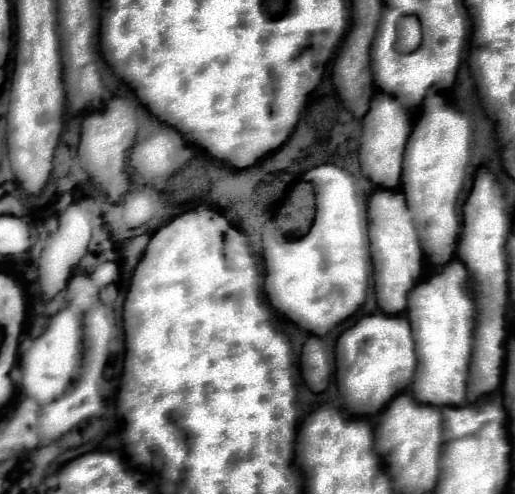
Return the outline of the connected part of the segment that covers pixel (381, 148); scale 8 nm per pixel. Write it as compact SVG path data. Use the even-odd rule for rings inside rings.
M375 93L371 101L371 109L363 117L363 139L359 147L361 171L365 173L365 177L371 179L375 187L381 187L381 189L399 187L401 159L403 159L409 133L411 133L411 115L405 109L401 109L401 105L393 97L385 93Z

